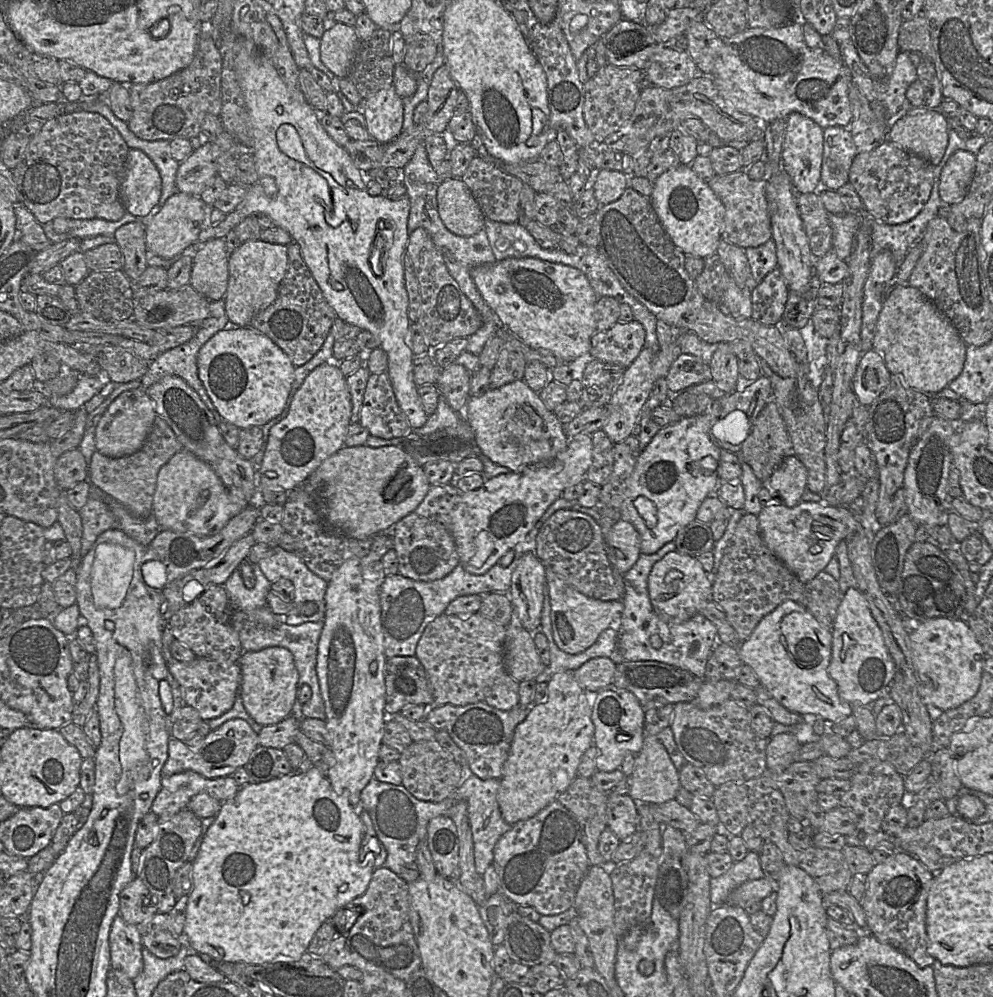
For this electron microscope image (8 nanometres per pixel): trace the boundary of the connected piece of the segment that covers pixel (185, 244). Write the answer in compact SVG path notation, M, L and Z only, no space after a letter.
M177 191L166 200L161 210L145 226L146 258L159 256L173 261L189 252L202 231L205 204L200 196Z

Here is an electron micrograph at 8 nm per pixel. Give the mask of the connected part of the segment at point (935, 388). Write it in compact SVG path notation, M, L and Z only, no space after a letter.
M895 284L890 289L877 319L873 349L882 355L889 372L898 375L905 385L926 394L937 394L961 373L966 346L951 320L917 288Z

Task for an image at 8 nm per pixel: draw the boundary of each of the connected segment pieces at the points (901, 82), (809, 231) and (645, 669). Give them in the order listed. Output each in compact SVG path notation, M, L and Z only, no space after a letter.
M851 38L838 44L842 53L843 61L851 71L852 80L856 83L870 103L880 102L884 106L885 118L890 127L893 124L893 121L900 118L898 116L899 112L902 109L908 109L909 102L906 98L906 91L908 87L918 79L916 67L909 57L910 51L899 52L890 74L884 78L878 78L871 74L864 62L861 60Z
M819 192L796 193L796 200L810 249L815 258L832 251L833 231Z
M623 661L616 664L612 686L633 693L645 709L654 704L693 701L704 681L690 672L657 661Z

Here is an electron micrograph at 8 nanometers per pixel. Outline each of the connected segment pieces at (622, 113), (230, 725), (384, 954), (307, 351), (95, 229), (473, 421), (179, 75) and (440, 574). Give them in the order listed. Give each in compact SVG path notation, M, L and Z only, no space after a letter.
M607 63L584 84L583 115L587 127L594 136L595 144L603 143L631 117L642 91L643 79L644 72L640 69Z
M240 718L230 719L220 727L211 730L199 748L191 748L184 741L171 736L168 741L168 758L163 765L162 776L170 776L186 770L195 771L206 778L228 776L237 768L246 765L258 745L258 734Z
M386 867L374 870L367 890L355 898L346 908L358 909L355 923L348 931L338 932L321 958L334 970L350 965L363 973L386 972L407 981L410 975L421 967L421 957L410 922L410 895L408 883Z
M295 242L290 243L287 255L288 268L276 300L257 314L249 327L268 336L288 355L292 364L299 367L320 350L337 316L307 267L300 246Z
M129 213L118 221L107 221L103 219L69 219L57 217L42 225L45 235L51 243L59 243L71 238L80 240L99 235L114 236L116 230L121 226L137 221L142 218L135 217Z
M524 380L488 389L481 396L470 396L465 406L465 420L473 430L476 444L482 454L512 472L522 472L529 466L552 461L558 453L566 449L569 441L564 425L558 421L553 411L545 407L539 394L529 388Z
M204 22L195 55L186 68L151 83L132 84L129 89L133 115L129 129L146 141L176 138L193 139L201 134L201 123L207 114L220 117L222 109L222 52L212 38L212 23Z
M454 483L432 485L418 507L393 526L391 537L400 575L429 582L445 577L459 564L455 542L448 530L451 523L448 513L457 503L458 488Z

